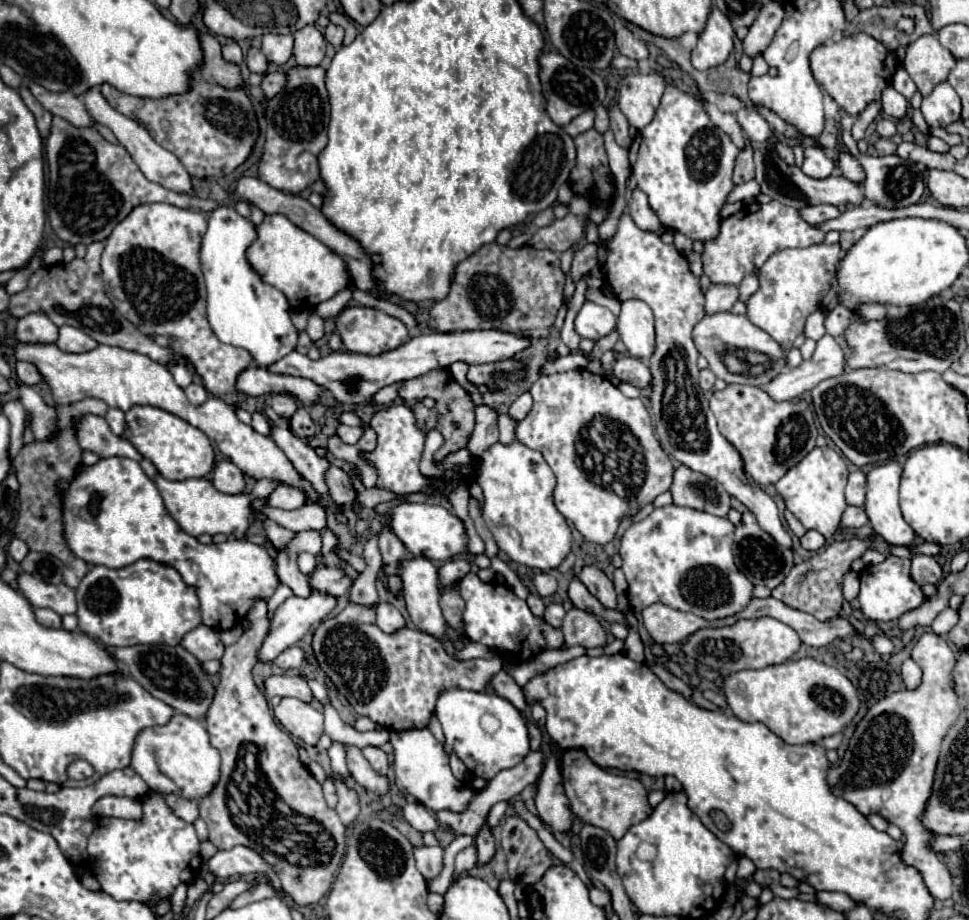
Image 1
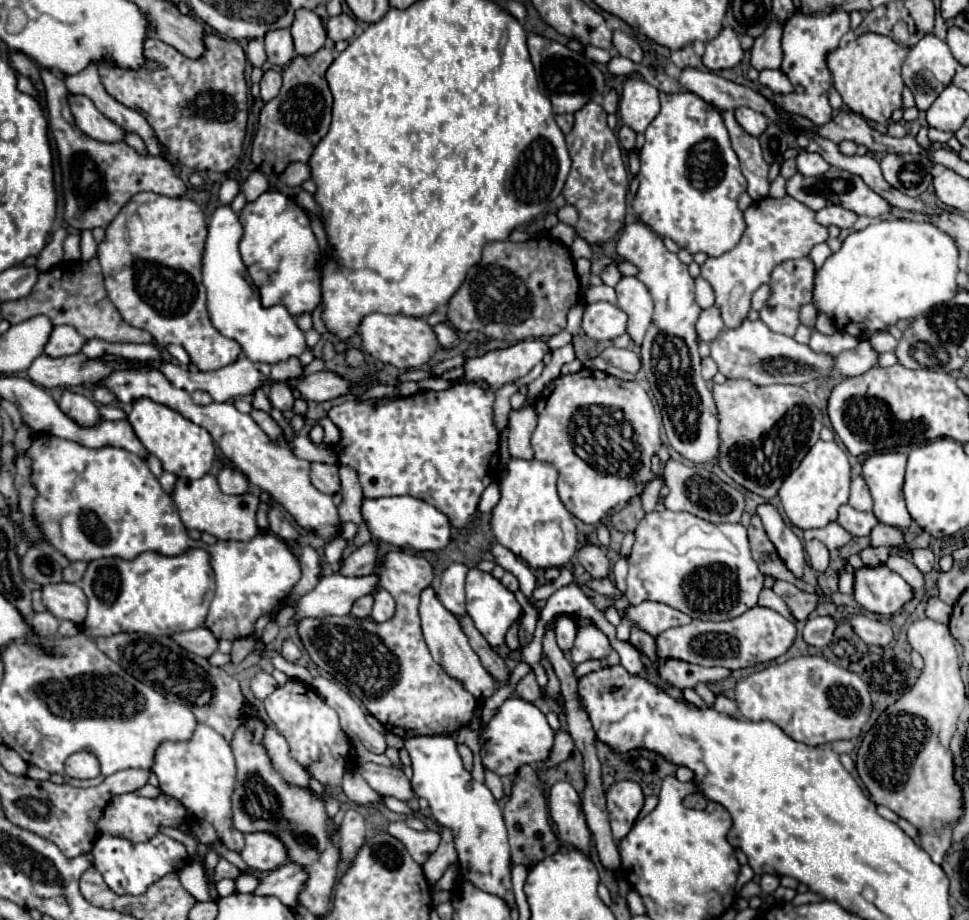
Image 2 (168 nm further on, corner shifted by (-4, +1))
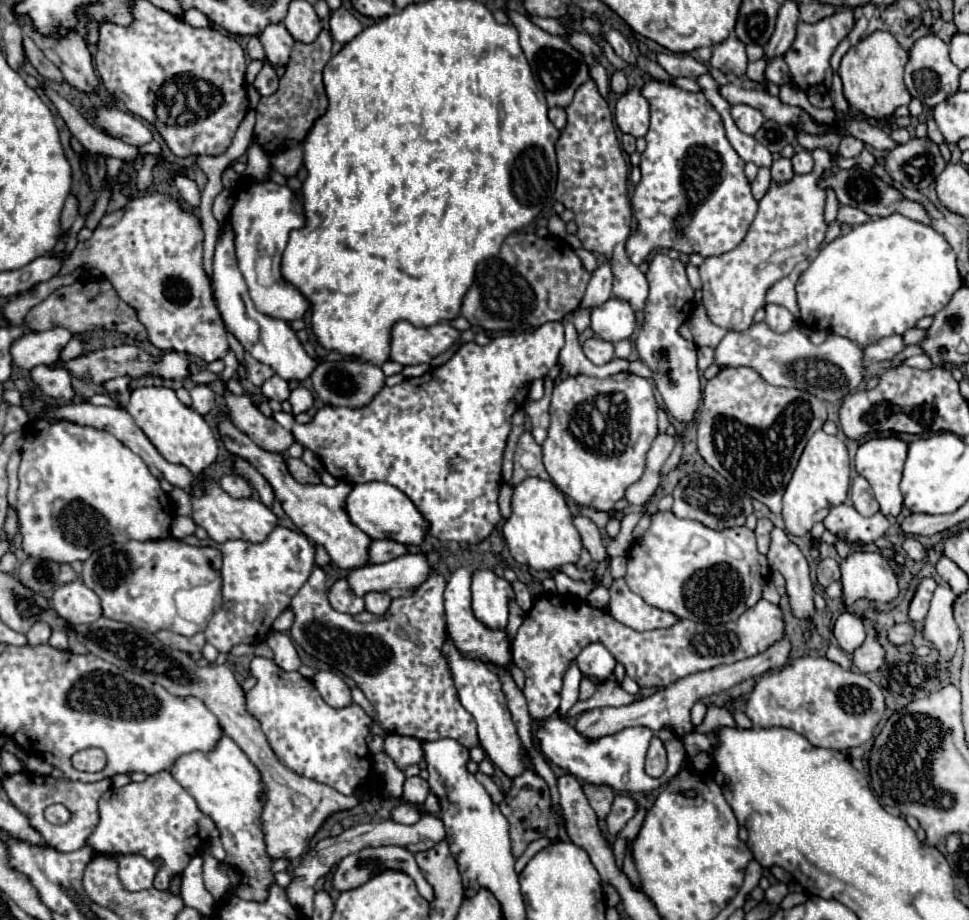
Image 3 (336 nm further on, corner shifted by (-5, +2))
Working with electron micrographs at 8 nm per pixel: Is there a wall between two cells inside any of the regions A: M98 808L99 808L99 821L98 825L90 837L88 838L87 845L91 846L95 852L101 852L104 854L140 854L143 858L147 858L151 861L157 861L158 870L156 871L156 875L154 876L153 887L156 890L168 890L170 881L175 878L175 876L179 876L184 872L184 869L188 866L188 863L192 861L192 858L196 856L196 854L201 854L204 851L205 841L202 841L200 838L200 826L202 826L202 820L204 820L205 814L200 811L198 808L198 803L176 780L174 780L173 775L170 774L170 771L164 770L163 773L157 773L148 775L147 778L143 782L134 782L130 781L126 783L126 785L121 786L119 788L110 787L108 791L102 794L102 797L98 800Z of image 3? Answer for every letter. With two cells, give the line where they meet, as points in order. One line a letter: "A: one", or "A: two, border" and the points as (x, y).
A: one

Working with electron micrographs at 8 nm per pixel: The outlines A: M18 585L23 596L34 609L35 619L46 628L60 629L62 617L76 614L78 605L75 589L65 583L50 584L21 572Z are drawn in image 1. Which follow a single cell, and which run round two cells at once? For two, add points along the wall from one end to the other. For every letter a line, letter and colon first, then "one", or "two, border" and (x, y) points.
A: two, border (34, 609), (37, 607), (52, 608), (61, 617)

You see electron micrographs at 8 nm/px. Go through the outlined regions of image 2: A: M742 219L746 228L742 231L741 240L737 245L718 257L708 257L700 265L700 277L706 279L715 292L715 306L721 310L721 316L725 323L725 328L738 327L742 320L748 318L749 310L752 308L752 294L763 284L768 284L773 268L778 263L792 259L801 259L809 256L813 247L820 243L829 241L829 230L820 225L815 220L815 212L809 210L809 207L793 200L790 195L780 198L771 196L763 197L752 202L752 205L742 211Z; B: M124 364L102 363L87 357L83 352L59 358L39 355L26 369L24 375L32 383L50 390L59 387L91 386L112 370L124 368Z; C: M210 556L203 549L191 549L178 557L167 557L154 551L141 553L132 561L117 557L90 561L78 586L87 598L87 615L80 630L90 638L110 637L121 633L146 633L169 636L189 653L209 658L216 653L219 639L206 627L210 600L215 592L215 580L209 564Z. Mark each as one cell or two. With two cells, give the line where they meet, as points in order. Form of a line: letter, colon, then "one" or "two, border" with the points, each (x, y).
A: one
B: one
C: two, border (205, 626), (202, 625), (190, 630), (176, 632), (171, 636)

